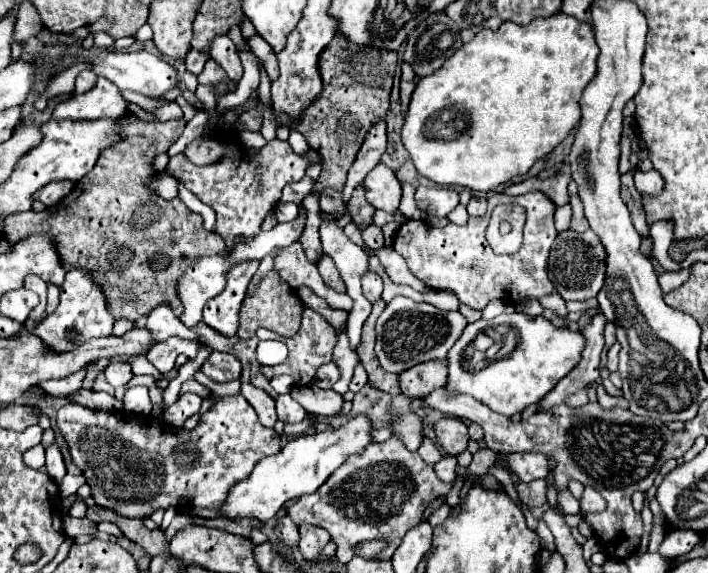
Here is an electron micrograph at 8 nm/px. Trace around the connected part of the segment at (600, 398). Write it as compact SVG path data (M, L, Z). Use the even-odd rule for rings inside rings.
M599 384L597 387L597 401L604 409L611 409L614 407L624 407L624 409L629 408L629 403L624 397L608 395L602 384Z

